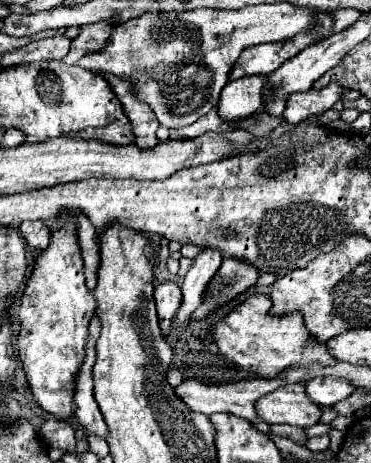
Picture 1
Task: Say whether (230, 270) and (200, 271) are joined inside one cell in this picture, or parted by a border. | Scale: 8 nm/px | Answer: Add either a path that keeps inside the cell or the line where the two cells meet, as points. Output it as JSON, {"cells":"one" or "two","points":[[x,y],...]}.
{"cells":"two","points":[[190,322],[191,314],[201,305],[207,284],[210,284],[211,278],[215,276],[215,272],[221,267],[224,257]]}

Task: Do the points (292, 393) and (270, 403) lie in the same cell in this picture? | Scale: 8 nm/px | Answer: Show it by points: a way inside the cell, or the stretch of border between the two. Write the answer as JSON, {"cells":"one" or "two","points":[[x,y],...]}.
{"cells":"one","points":[[279,395]]}

